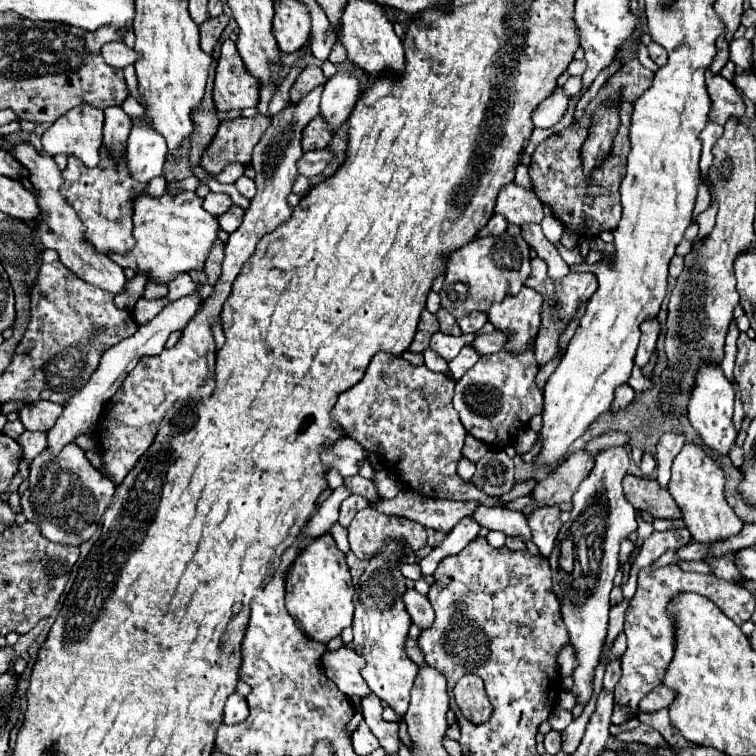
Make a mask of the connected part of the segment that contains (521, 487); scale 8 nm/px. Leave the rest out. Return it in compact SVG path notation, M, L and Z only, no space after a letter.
M520 482L520 484L514 484L514 488L508 492L508 496L502 496L502 500L514 500L518 496L524 496L524 494L530 494L534 488L534 482Z

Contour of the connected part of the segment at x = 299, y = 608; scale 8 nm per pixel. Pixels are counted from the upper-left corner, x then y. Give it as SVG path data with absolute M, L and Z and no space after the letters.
M330 532L314 538L294 560L286 576L286 608L294 616L298 628L316 642L328 644L332 638L352 624L354 586L346 564L346 554L338 550Z

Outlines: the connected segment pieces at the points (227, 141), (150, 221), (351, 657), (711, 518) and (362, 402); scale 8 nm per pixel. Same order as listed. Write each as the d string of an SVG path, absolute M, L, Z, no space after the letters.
M256 114L252 118L236 118L224 120L202 156L202 168L210 174L218 174L230 162L250 164L252 148L260 140L260 136L270 126L270 118L264 114Z
M164 192L160 198L138 196L134 208L134 238L136 248L126 256L110 256L122 268L132 268L136 274L150 276L152 282L168 284L182 272L204 270L206 258L214 248L220 224L218 216L210 214L202 206L202 198L196 192Z
M344 646L334 652L326 650L322 656L322 666L326 670L326 676L348 696L348 698L362 698L370 690L360 674L364 660L360 654L356 654L352 648Z
M686 444L674 458L668 490L676 500L678 508L682 510L682 520L686 522L692 540L700 544L716 544L728 540L730 536L736 536L744 528L742 520L736 516L736 512L724 498L724 472L694 444Z
M378 352L362 382L338 396L332 418L346 436L358 440L364 450L378 454L404 488L428 498L484 502L490 496L456 474L466 430L452 406L452 396L454 380L444 374L436 374L426 366L414 366L402 356Z

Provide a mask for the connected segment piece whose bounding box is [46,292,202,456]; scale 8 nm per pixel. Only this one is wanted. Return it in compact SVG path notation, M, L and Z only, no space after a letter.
M198 292L190 294L190 296L184 296L176 302L172 302L170 306L166 306L158 316L154 316L148 324L140 326L136 330L134 336L118 342L116 346L108 348L104 354L102 354L102 364L98 366L98 370L90 376L90 380L84 384L84 388L80 388L64 406L64 412L62 416L58 418L58 422L54 424L54 428L48 430L48 450L52 456L58 456L58 452L62 452L62 448L66 444L70 444L76 436L80 434L86 434L86 432L92 432L98 424L98 418L102 414L102 408L106 406L106 400L110 400L110 396L114 396L114 392L122 386L124 378L130 374L130 370L138 364L138 360L142 356L154 356L154 354L160 354L166 346L166 340L168 336L174 332L174 330L182 330L190 316L194 316L194 312L198 312L202 304L202 298L198 296Z

